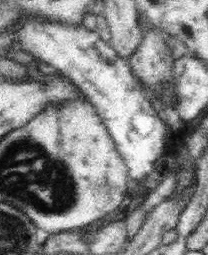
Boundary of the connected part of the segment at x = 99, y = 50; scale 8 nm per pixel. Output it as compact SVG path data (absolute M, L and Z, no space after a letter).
M26 23L18 32L20 49L52 66L64 75L70 84L80 92L80 96L95 108L95 112L114 139L117 150L130 167L130 177L148 177L155 163L165 151L165 136L168 130L158 111L148 101L143 88L137 81L125 58L104 42L95 31L84 26L60 26L58 24Z

